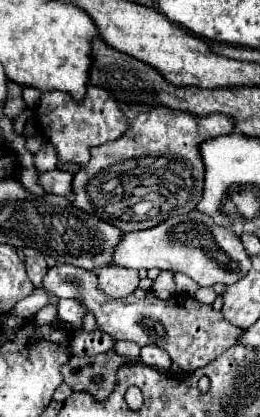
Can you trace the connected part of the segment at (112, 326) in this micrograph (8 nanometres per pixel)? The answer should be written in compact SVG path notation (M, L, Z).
M54 265L42 279L42 289L50 291L60 299L78 299L86 309L94 313L98 327L112 335L114 339L128 339L140 347L156 343L166 349L170 359L180 365L184 373L192 373L200 367L206 367L220 353L238 343L238 337L244 329L230 325L220 311L214 311L212 305L204 305L190 295L176 293L176 299L158 299L152 291L136 289L132 295L122 297L122 301L110 301L98 289L98 277L94 271L84 271L74 265Z

